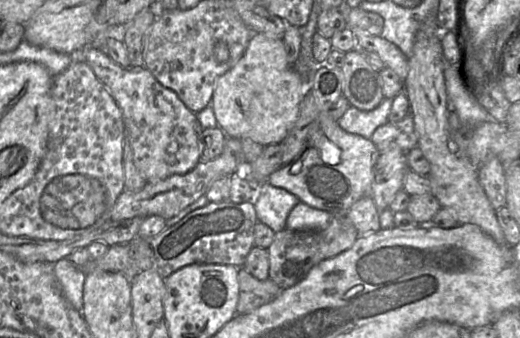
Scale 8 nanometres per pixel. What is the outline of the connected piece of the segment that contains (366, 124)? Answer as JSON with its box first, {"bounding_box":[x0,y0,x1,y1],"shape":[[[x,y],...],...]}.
{"bounding_box":[337,98,393,139],"shape":[[[384,98],[373,110],[362,111],[349,106],[344,115],[337,121],[346,132],[370,139],[374,131],[388,122],[393,98]]]}

